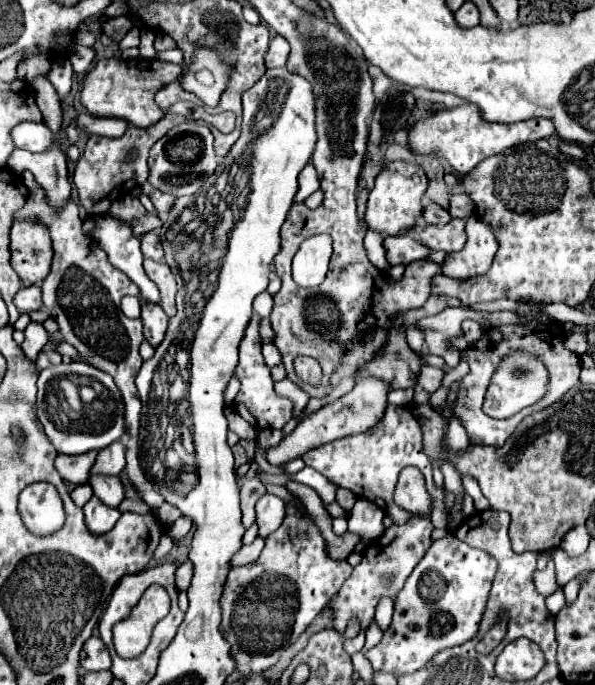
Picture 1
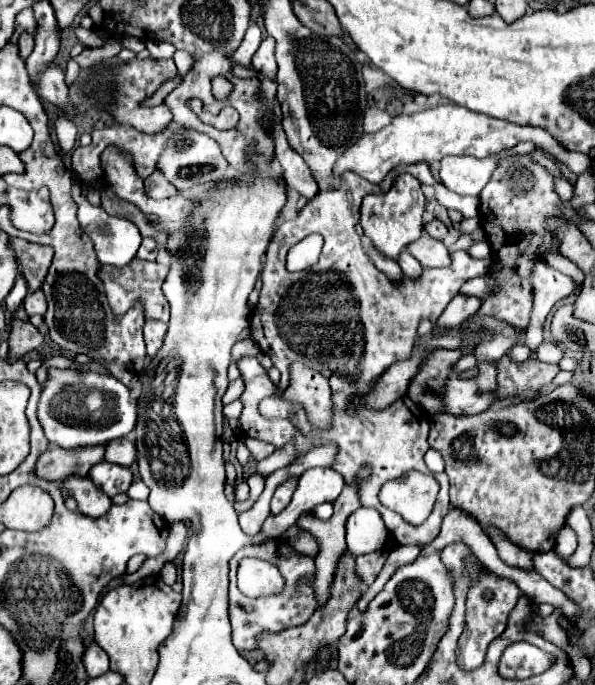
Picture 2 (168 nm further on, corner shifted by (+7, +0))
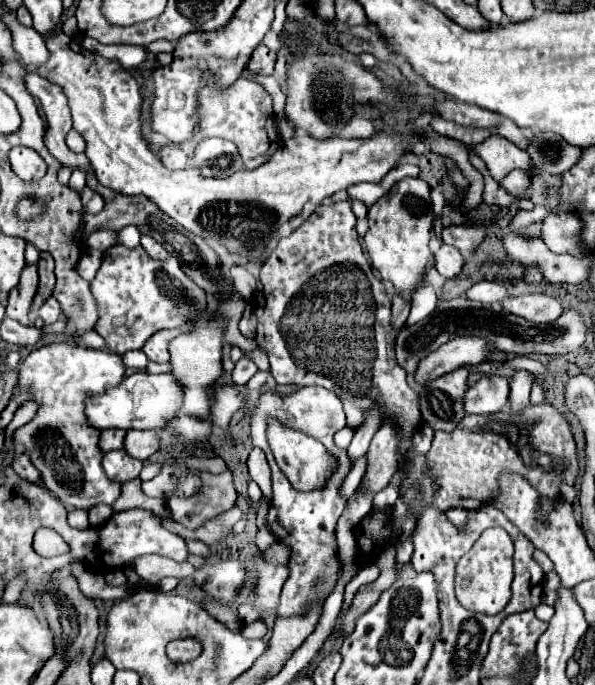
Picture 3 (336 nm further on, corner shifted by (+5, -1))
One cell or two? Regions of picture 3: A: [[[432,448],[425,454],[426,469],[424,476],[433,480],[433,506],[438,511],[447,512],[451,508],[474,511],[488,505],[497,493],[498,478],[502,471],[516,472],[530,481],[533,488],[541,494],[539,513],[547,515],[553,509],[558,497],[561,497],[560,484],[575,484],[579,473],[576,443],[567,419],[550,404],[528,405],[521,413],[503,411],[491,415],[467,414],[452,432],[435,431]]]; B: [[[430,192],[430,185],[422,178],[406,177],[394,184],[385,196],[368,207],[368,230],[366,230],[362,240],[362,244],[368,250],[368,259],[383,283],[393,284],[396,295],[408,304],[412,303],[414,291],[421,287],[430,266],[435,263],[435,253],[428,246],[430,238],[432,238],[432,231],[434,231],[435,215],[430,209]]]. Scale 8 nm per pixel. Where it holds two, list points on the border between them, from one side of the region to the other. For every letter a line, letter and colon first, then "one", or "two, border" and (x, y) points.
A: one
B: one

